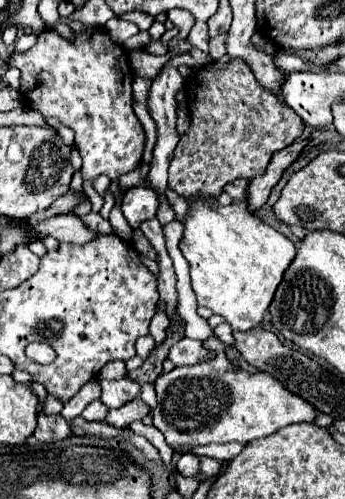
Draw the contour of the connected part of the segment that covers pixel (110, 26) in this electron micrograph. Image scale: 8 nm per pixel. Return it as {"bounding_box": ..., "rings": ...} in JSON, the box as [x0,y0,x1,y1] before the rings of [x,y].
{"bounding_box":[106,17,139,45],"rings":[[[114,17],[107,21],[106,29],[112,41],[119,45],[122,45],[127,39],[139,32],[138,27],[133,23],[124,21],[120,18],[118,18],[118,21],[114,21]]]}

